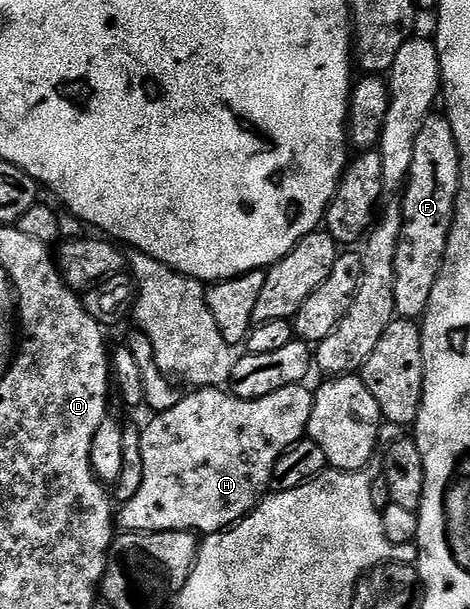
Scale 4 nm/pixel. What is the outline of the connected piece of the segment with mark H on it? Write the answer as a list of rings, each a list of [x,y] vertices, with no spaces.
[[[303,384],[281,388],[281,392],[257,400],[241,400],[223,388],[195,388],[184,393],[169,412],[155,414],[139,435],[143,461],[141,489],[133,500],[122,503],[123,511],[120,509],[117,514],[118,525],[127,532],[156,534],[190,530],[203,536],[231,529],[268,493],[273,468],[280,456],[290,446],[304,441],[315,399],[307,388]]]

